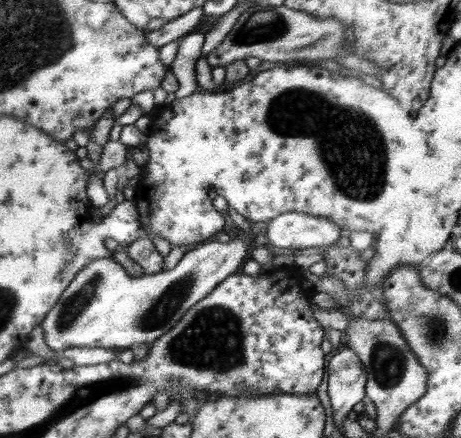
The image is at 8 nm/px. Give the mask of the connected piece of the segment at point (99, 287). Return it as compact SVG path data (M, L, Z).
M239 237L229 242L207 240L193 250L187 251L175 268L141 277L131 277L112 257L96 258L75 275L55 306L45 315L40 324L44 332L44 341L51 350L57 352L73 346L113 350L125 348L128 351L134 344L151 345L154 340L169 332L194 304L205 298L230 274L235 273L237 268L245 262L248 248L245 241Z

